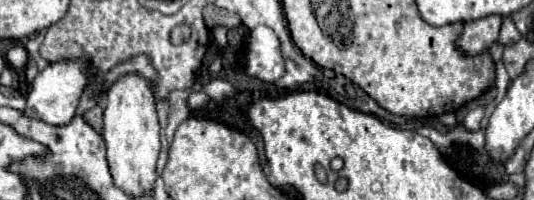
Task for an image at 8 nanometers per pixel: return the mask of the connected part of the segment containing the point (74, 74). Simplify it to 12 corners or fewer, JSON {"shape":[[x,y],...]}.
{"shape":[[85,60],[41,70],[25,116],[69,124],[87,88]]}

